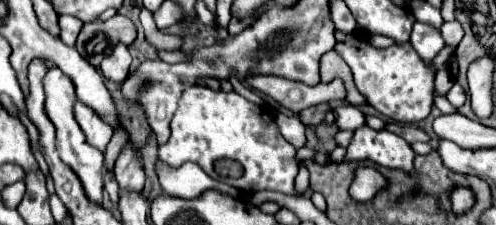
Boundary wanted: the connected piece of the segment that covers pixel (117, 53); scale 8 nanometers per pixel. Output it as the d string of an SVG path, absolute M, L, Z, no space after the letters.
M117 44L111 56L101 62L103 74L113 82L123 82L129 74L129 66L131 66L131 54L125 44Z

